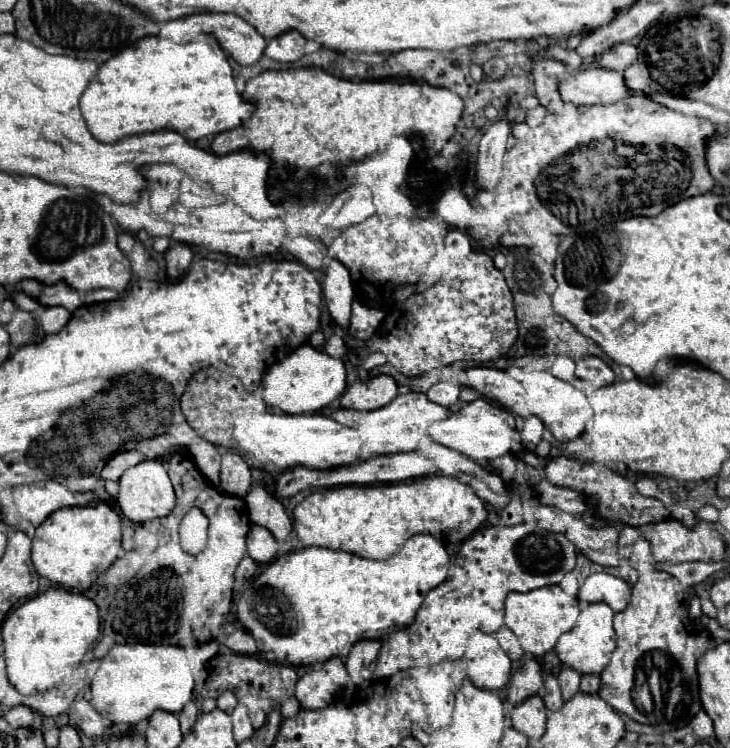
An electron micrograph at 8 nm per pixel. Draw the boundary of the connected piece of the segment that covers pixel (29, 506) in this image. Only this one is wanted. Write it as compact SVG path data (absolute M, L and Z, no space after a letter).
M46 480L42 484L20 486L16 488L14 500L20 508L20 514L32 524L42 524L52 512L60 508L76 506L76 494L64 488L62 484L56 484L54 480Z

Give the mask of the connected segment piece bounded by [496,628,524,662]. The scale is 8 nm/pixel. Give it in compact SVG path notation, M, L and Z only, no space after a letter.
M502 628L498 634L496 634L496 640L500 644L500 648L510 656L512 662L518 662L522 656L524 656L524 650L520 646L520 640L516 638L516 634L508 628Z

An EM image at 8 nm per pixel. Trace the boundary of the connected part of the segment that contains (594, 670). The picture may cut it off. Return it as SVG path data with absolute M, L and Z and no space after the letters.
M578 594L574 598L578 600L578 608L580 608L578 624L572 632L564 634L556 642L556 648L552 651L560 656L560 660L568 668L574 668L574 670L584 672L584 674L600 674L608 666L610 654L614 650L614 630L612 630L614 612L610 610L610 606L606 606L606 602L588 602L588 600L580 598Z

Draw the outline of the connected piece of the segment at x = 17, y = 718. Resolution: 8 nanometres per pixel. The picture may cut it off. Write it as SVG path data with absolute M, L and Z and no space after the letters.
M16 706L6 712L6 720L12 728L28 728L34 722L34 712L28 706Z

